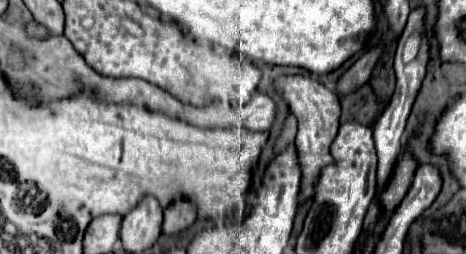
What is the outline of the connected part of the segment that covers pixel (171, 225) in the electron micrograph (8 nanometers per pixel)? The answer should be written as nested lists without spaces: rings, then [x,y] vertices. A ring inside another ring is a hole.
[[[178,199],[164,209],[164,233],[178,233],[190,227],[196,219],[196,205],[190,199]]]

